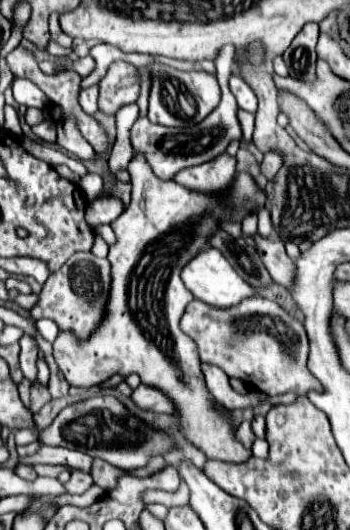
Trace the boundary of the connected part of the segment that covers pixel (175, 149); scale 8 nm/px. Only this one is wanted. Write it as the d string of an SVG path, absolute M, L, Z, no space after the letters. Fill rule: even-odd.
M227 45L219 49L219 55L215 57L217 67L217 81L221 85L223 97L215 111L211 111L209 117L205 117L201 123L185 129L169 129L165 125L151 123L147 117L139 117L131 127L131 147L135 153L143 155L149 163L149 167L155 171L155 175L163 181L171 181L181 169L191 165L201 165L205 161L211 161L219 153L223 153L231 139L241 139L241 127L237 121L237 101L229 91L229 77L235 71L233 65L235 47Z

